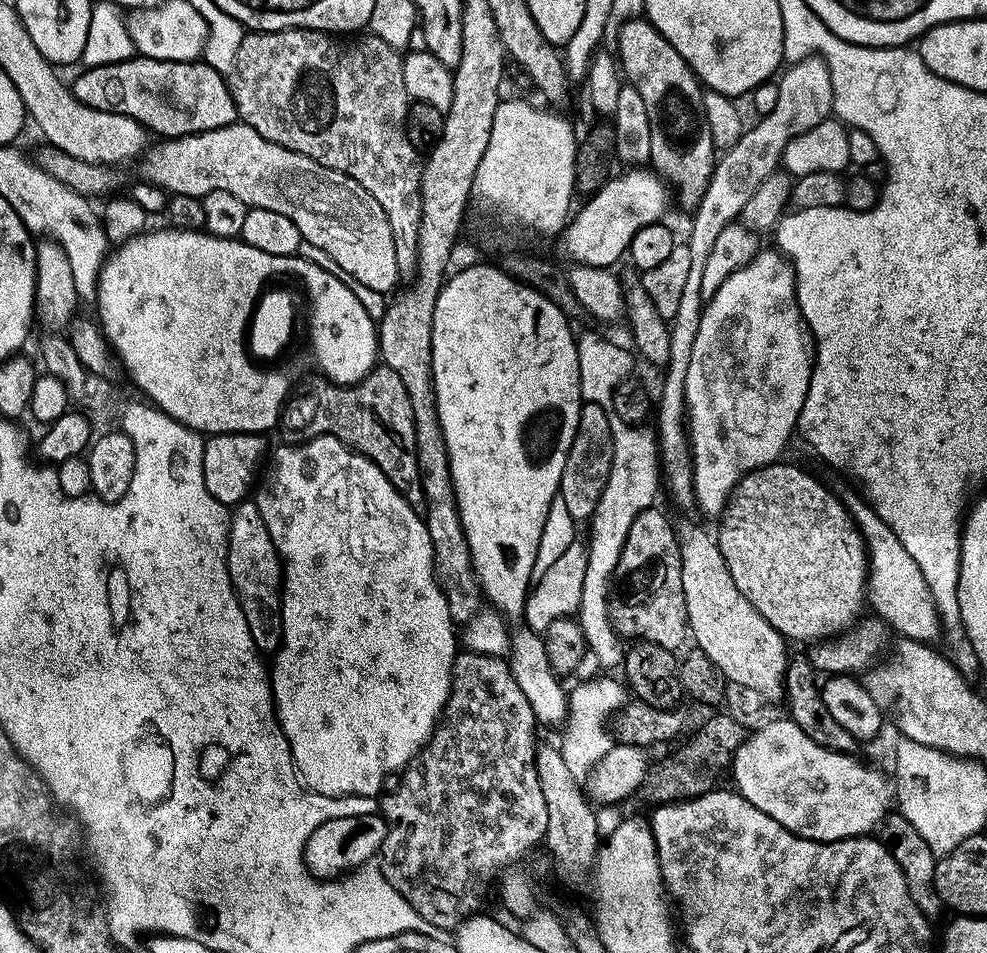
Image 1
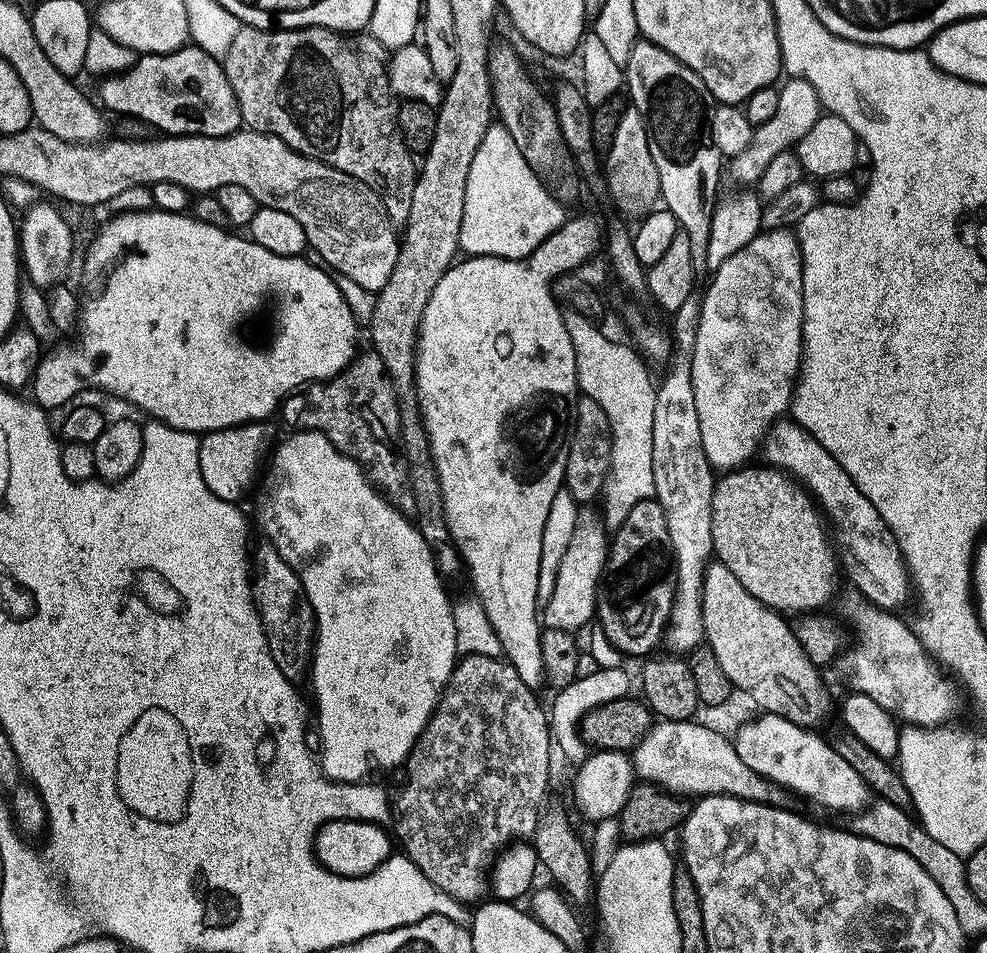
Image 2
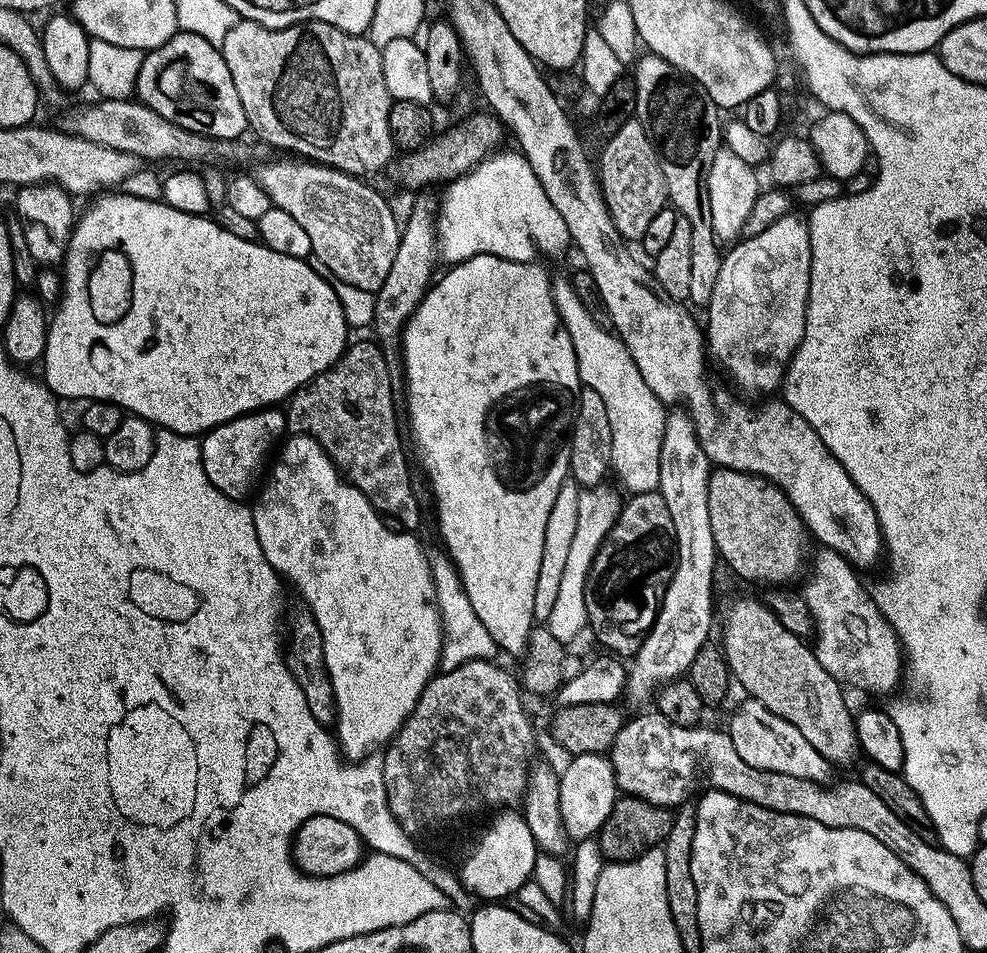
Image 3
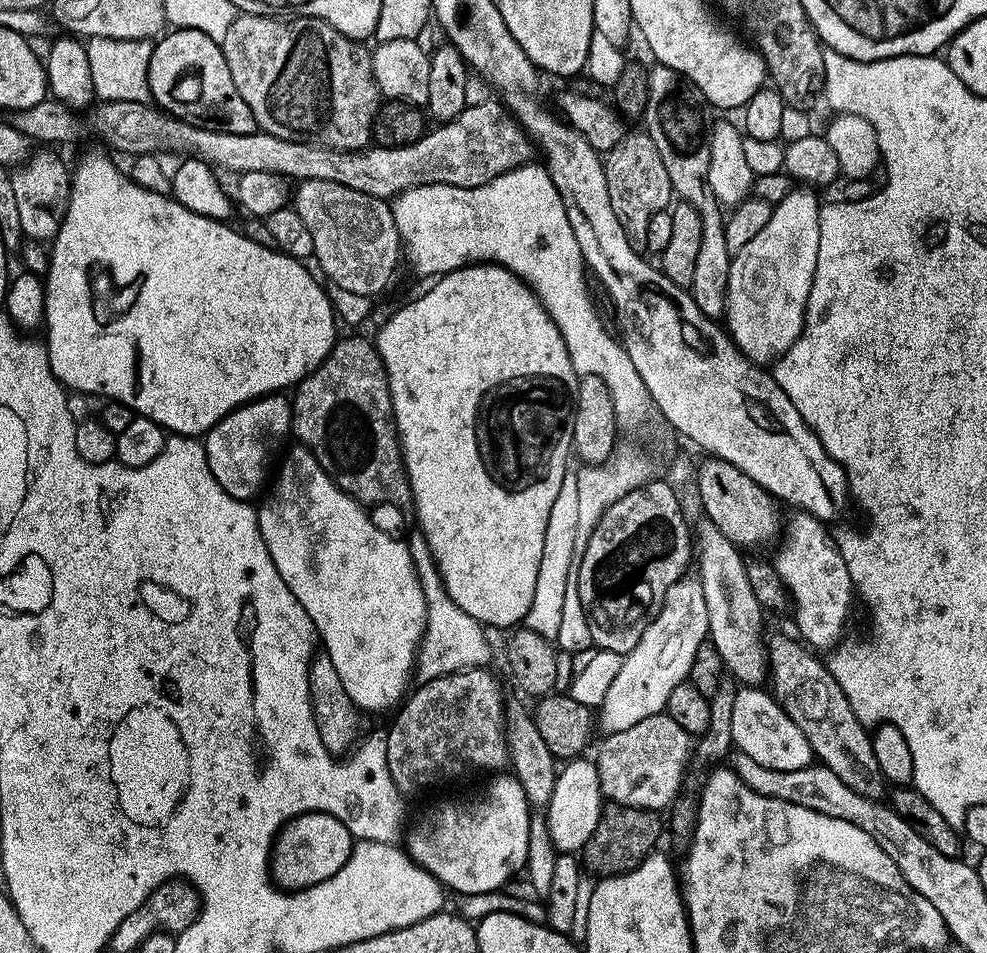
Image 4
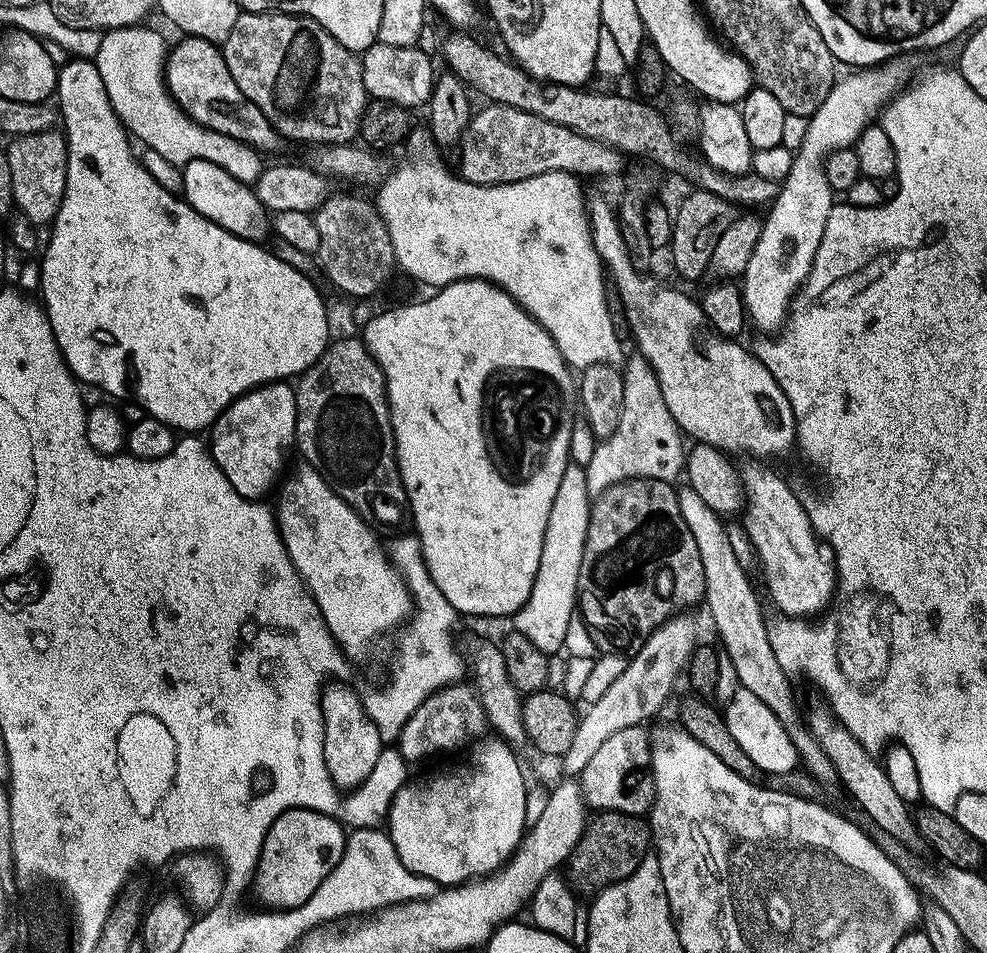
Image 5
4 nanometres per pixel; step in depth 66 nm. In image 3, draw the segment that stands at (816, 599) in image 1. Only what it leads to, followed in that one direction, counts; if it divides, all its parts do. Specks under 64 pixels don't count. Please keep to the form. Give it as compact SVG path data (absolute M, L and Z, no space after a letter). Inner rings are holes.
M717 467L709 474L709 512L710 512L710 529L716 543L716 551L719 559L728 563L728 568L736 576L741 576L744 580L753 580L761 586L788 586L791 580L801 572L806 564L806 556L804 560L804 536L806 537L806 529L804 527L804 519L794 510L794 506L790 502L790 498L786 498L786 494L778 487L777 484L771 484L766 478L755 476L749 472L739 472L733 468Z

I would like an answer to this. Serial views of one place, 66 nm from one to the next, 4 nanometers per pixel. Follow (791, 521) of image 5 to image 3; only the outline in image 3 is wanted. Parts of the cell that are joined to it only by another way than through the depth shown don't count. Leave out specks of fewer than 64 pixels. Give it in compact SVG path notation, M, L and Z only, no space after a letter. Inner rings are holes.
M817 547L816 557L811 557L810 567L807 569L808 581L802 587L802 595L809 607L812 621L815 624L814 651L818 662L842 686L853 684L856 688L869 688L872 692L892 692L902 684L902 649L895 630L886 622L886 618L878 610L871 591L860 581L861 573L849 564L842 554L833 548Z

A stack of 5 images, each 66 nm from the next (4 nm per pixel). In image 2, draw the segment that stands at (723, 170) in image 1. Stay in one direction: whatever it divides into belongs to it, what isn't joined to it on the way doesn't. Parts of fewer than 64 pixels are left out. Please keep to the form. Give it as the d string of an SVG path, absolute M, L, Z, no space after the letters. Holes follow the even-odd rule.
M802 78L785 79L778 88L778 110L774 110L771 118L759 121L755 125L753 138L746 150L742 150L737 157L727 161L727 175L729 172L738 183L744 184L740 186L756 186L762 178L762 174L765 173L766 166L770 165L774 157L779 152L795 149L800 140L806 138L810 126L814 126L814 122L818 122L821 114L820 99L814 86L810 86L810 82L806 82Z

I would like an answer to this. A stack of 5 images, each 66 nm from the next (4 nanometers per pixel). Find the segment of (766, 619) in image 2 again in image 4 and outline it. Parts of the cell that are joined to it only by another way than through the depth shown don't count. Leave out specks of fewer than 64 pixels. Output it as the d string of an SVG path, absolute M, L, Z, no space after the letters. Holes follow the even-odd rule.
M776 636L766 644L766 664L770 669L770 684L772 680L771 695L784 712L806 734L806 742L810 742L813 757L824 767L834 770L850 790L858 794L868 796L872 800L879 801L881 795L886 792L886 781L880 767L878 758L874 758L874 748L869 729L860 723L859 718L850 710L850 704L846 702L846 696L842 694L842 688L838 686L836 679L830 674L827 665L820 660L813 649L805 646L799 639L791 640L788 636Z

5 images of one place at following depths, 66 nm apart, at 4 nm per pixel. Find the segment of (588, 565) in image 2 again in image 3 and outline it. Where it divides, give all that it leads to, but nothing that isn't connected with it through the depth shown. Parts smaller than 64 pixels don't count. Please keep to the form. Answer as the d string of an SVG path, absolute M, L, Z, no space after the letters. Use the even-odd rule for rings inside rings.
M608 482L596 484L592 488L581 489L579 494L577 529L574 530L573 544L569 547L569 557L562 572L557 601L554 602L551 616L547 621L554 638L566 646L571 645L571 642L587 629L586 578L589 576L590 566L601 548L601 542L604 541L610 529L613 528L624 501L619 489L615 485L610 486L610 484Z

